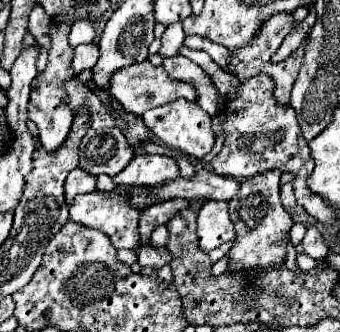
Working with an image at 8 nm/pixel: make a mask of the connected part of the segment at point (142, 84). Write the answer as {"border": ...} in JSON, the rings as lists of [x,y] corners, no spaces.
{"border":[[[149,60],[145,62],[135,62],[133,66],[129,68],[123,68],[123,70],[117,70],[113,76],[111,76],[111,82],[109,82],[109,94],[121,102],[121,106],[127,110],[127,112],[133,112],[137,116],[141,116],[145,110],[149,108],[157,108],[157,106],[163,106],[163,104],[169,104],[177,98],[187,98],[187,100],[195,100],[195,90],[191,84],[185,84],[185,82],[179,82],[179,80],[173,80],[167,76],[167,72],[163,70],[163,66],[155,68]]]}

